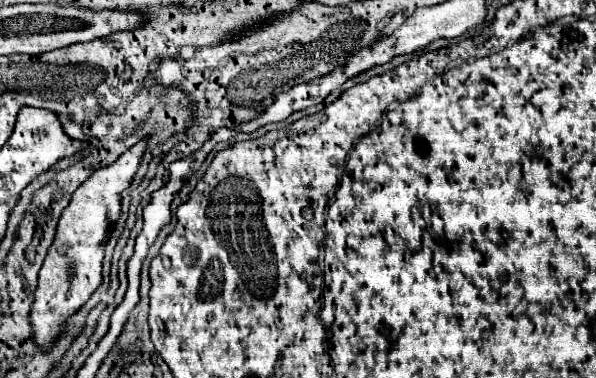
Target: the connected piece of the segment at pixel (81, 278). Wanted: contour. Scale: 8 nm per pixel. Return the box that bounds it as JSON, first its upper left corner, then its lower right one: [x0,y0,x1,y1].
[30,140,146,350]

